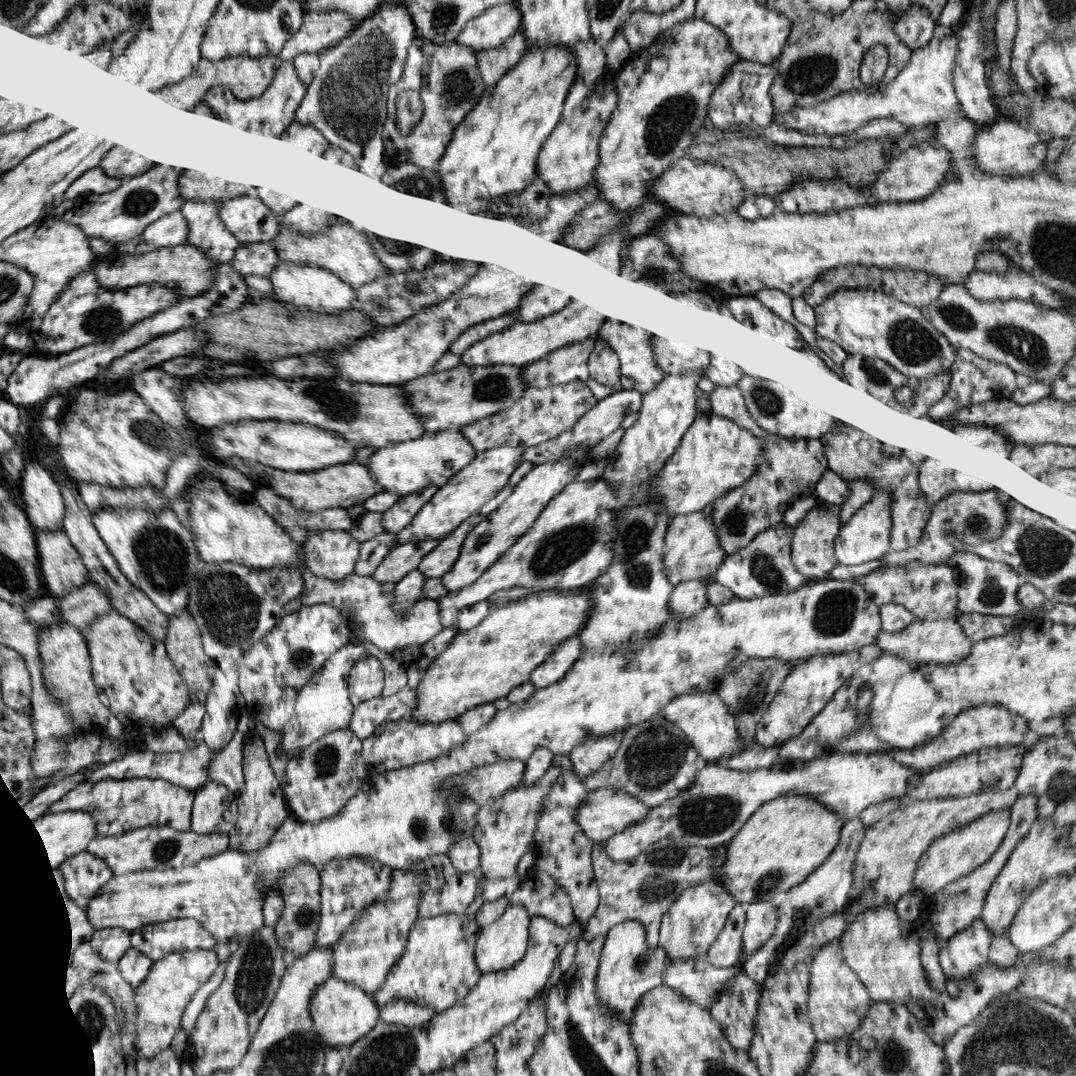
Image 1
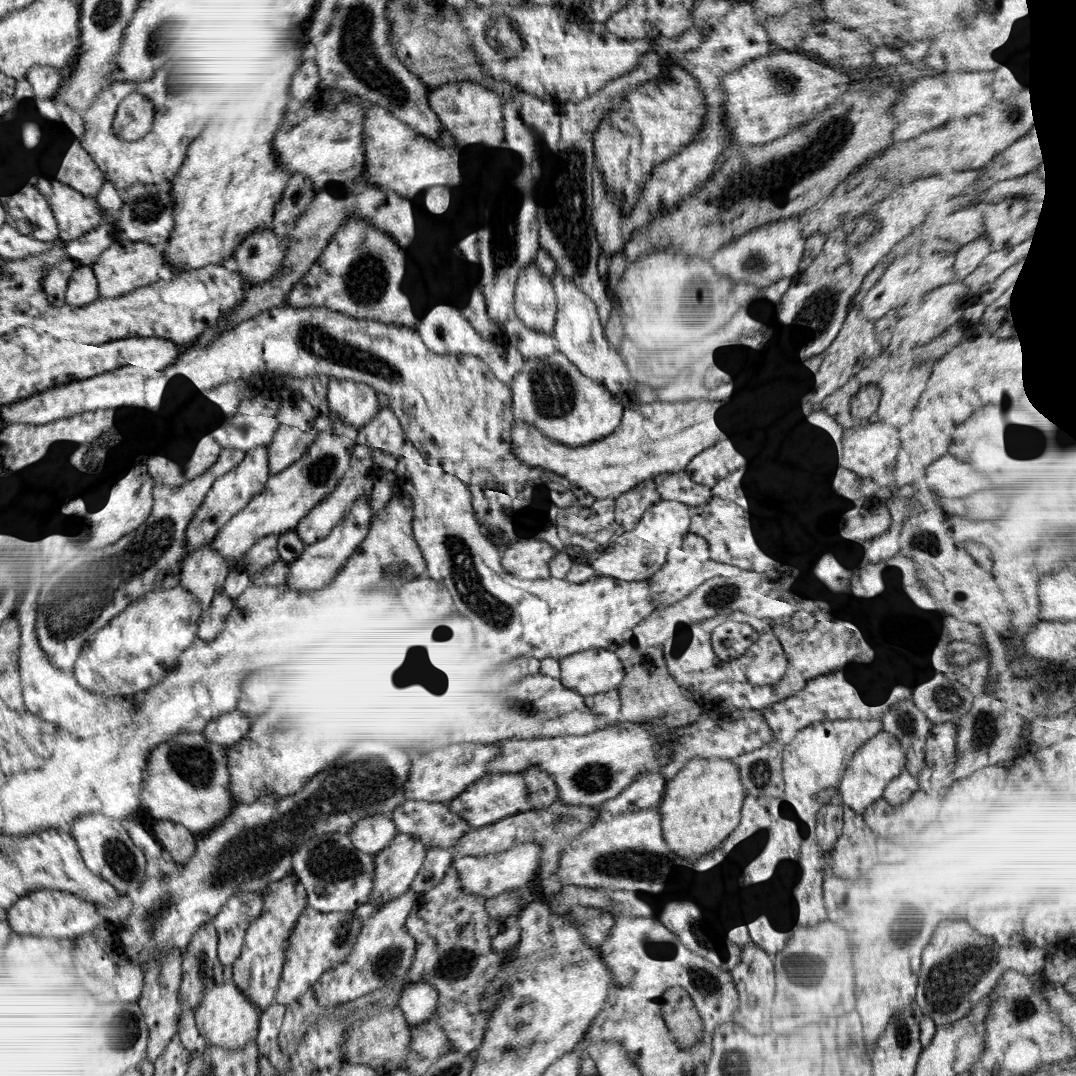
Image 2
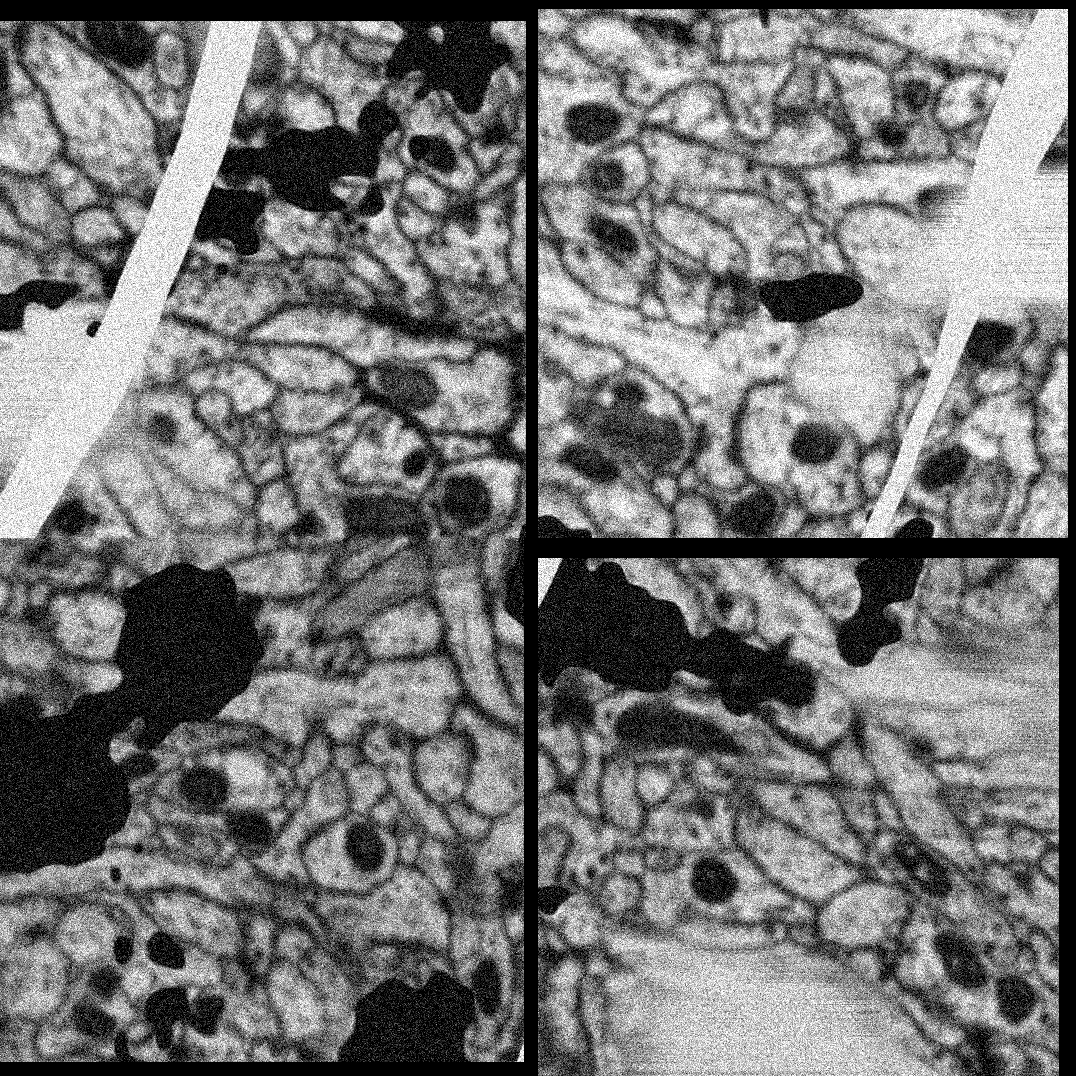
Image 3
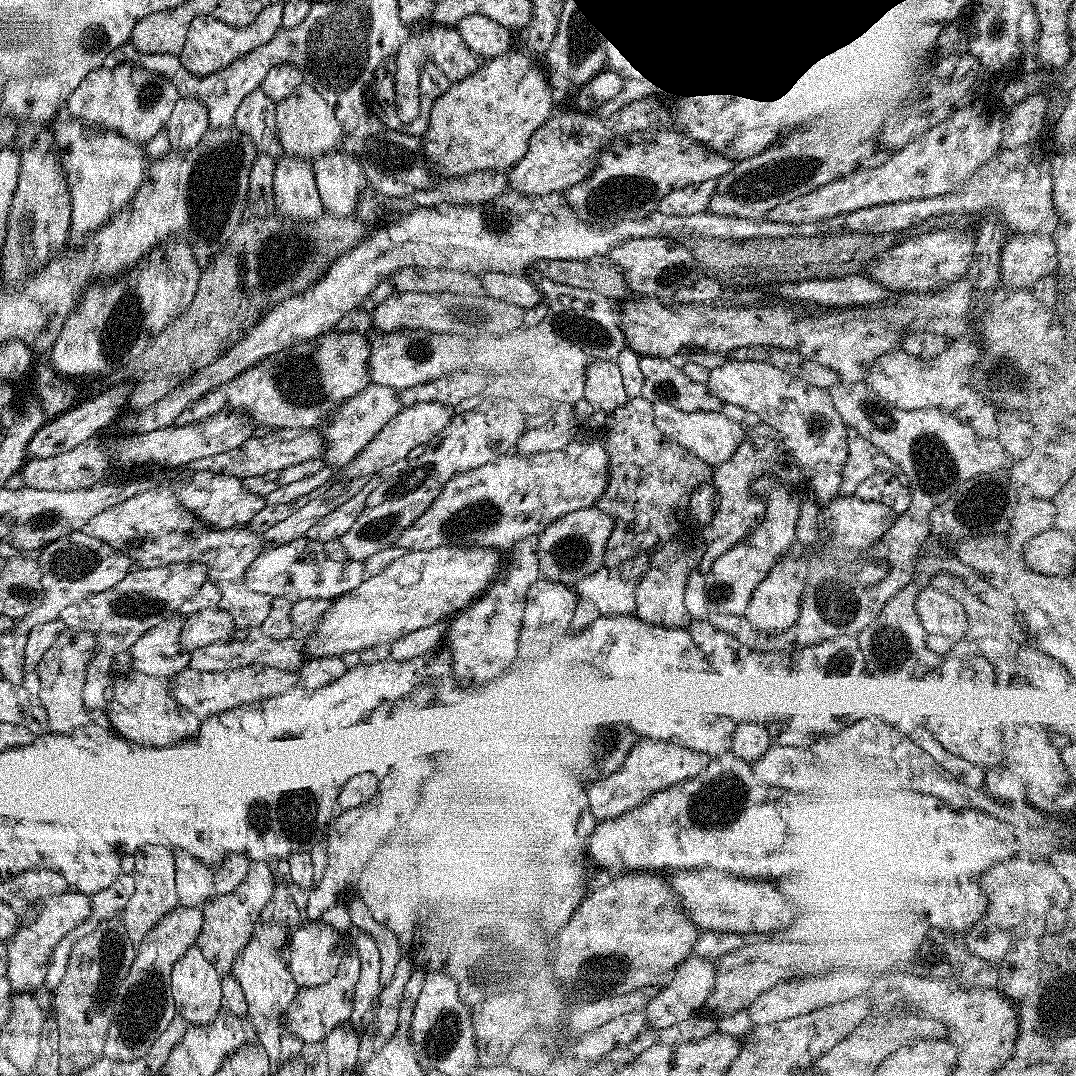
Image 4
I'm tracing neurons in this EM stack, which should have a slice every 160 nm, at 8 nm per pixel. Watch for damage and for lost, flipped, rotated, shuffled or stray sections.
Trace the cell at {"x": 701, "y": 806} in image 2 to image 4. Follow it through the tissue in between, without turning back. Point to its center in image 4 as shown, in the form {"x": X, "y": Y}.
{"x": 626, "y": 935}

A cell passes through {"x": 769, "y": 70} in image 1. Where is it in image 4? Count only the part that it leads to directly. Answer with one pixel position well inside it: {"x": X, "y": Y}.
{"x": 688, "y": 201}

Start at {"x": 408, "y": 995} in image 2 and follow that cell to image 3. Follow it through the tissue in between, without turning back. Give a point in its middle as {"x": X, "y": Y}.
{"x": 630, "y": 1002}

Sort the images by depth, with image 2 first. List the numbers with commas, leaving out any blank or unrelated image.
2, 3, 1, 4

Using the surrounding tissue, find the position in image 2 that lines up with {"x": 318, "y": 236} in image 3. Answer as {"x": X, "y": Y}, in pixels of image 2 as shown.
{"x": 103, "y": 270}

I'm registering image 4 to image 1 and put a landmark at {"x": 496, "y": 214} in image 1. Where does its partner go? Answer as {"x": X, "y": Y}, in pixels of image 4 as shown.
{"x": 439, "y": 210}

